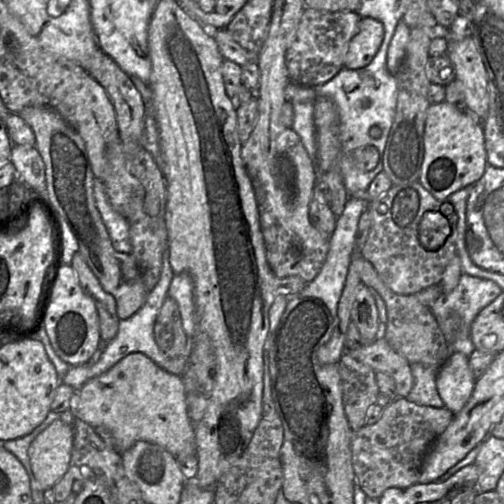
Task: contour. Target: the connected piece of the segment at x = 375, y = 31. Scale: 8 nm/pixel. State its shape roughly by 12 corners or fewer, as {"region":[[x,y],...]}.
{"region":[[360,20],[344,67],[367,66],[384,37],[383,24]]}

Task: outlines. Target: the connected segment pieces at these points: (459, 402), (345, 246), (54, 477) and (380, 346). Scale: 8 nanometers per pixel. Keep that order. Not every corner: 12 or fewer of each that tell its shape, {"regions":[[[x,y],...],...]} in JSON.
{"regions":[[[454,352],[439,368],[436,388],[456,415],[475,382],[469,357]],[[349,198],[325,262],[299,294],[322,300],[334,320],[367,201]],[[58,418],[30,444],[43,491],[67,472],[73,425]],[[379,336],[345,351],[391,376],[398,397],[413,387],[411,365]]]}

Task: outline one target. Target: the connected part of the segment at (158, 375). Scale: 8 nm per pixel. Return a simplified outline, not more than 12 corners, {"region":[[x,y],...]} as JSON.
{"region":[[130,353],[88,380],[71,410],[138,441],[196,456],[182,377]]}

